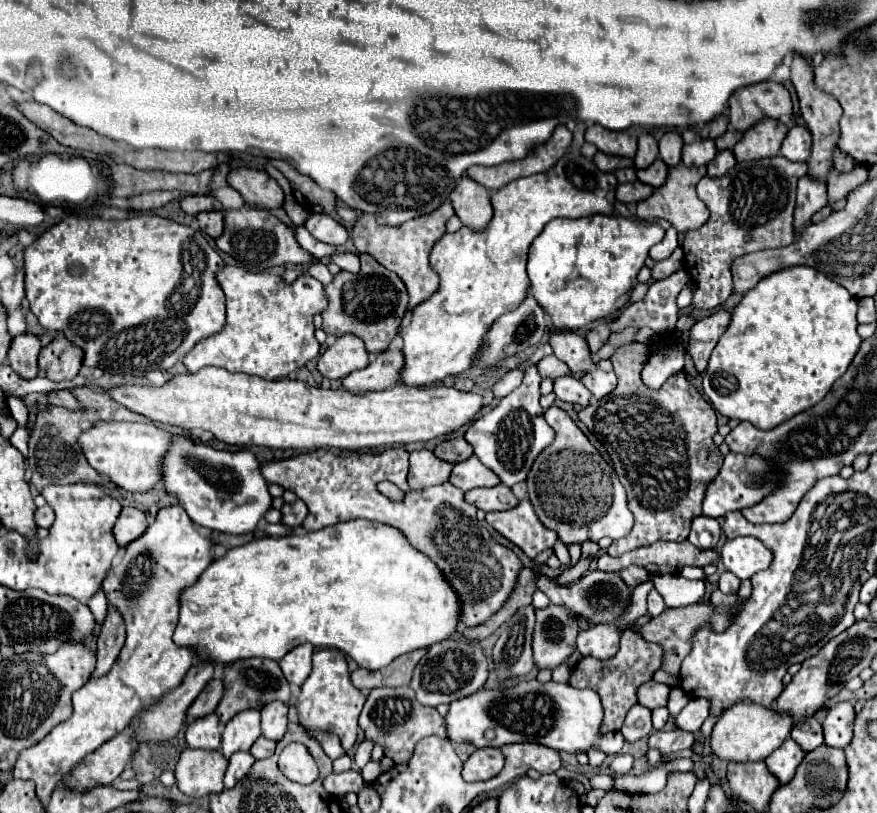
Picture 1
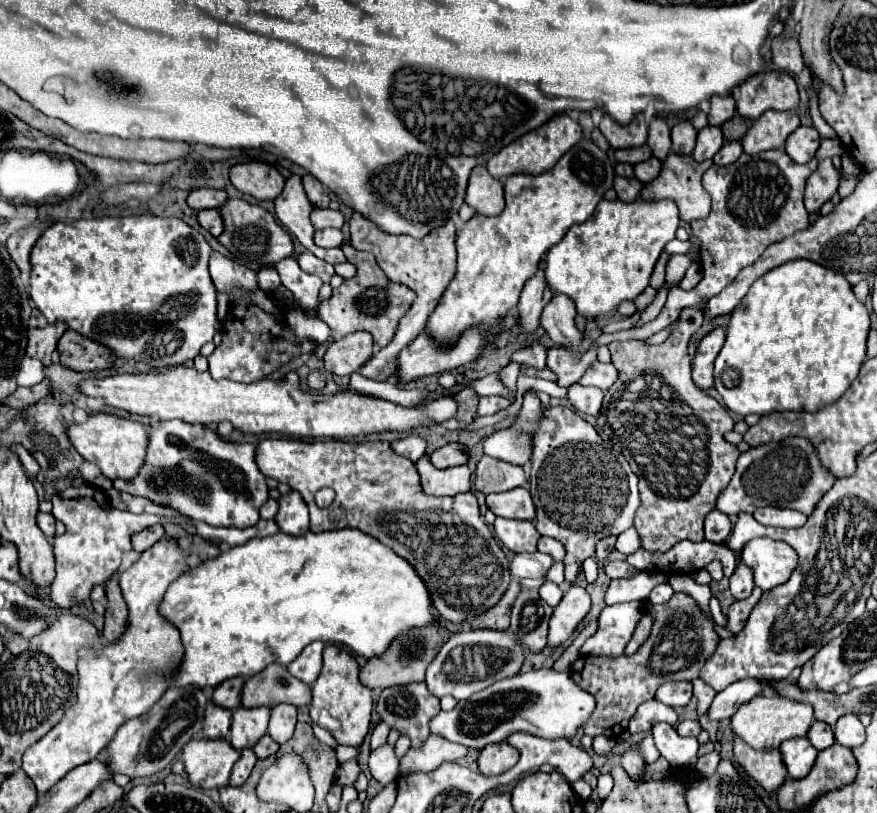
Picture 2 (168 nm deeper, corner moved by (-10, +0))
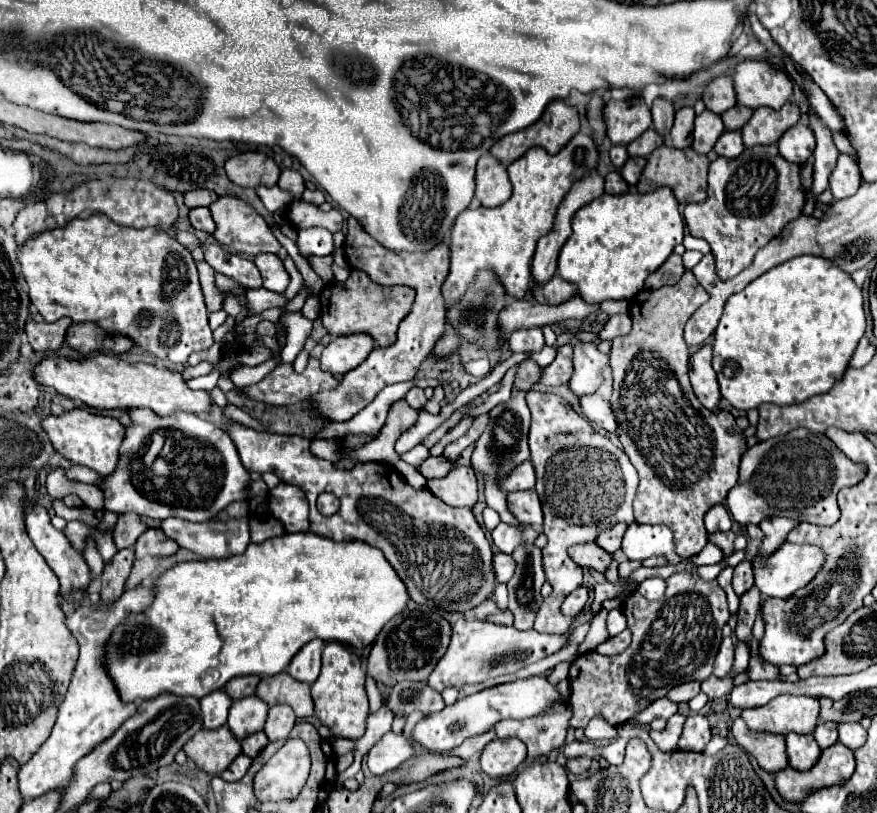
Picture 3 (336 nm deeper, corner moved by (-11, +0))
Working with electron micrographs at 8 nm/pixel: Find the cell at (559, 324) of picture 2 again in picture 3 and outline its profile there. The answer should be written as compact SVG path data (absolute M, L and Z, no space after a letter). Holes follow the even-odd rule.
M555 274L549 282L537 284L531 282L531 294L535 296L537 302L541 304L561 304L569 300L577 292L575 284L567 284L559 274Z

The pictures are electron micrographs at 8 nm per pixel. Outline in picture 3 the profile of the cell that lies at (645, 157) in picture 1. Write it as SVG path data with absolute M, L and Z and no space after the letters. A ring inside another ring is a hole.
M657 98L651 106L651 114L653 114L653 128L661 136L667 136L671 126L673 126L673 116L675 116L673 102L665 100L665 98Z

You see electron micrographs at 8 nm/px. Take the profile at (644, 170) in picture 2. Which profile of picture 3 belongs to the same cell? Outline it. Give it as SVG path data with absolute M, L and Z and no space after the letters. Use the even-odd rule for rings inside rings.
M629 158L619 172L621 172L621 176L627 180L629 186L635 186L635 184L639 182L639 176L641 176L645 164L647 164L645 158Z

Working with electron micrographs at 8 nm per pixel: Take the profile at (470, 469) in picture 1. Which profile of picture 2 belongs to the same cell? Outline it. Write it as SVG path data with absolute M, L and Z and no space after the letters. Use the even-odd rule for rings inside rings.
M482 456L474 472L474 488L482 494L506 492L524 484L526 484L526 476L520 466L490 456Z

